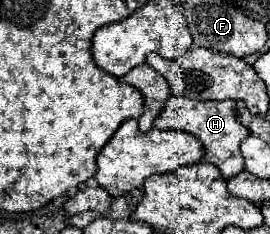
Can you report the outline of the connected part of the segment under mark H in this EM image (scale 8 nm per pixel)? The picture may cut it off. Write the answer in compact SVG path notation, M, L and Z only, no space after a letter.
M172 94L168 98L168 102L166 102L166 108L156 118L154 126L164 128L164 130L176 128L176 130L194 134L202 142L202 146L206 150L206 154L204 154L206 162L214 164L226 180L244 170L244 158L240 154L240 142L244 138L248 138L250 132L248 132L246 126L242 126L238 122L238 118L236 118L236 102L234 100L202 102L202 100L190 100L190 98Z

